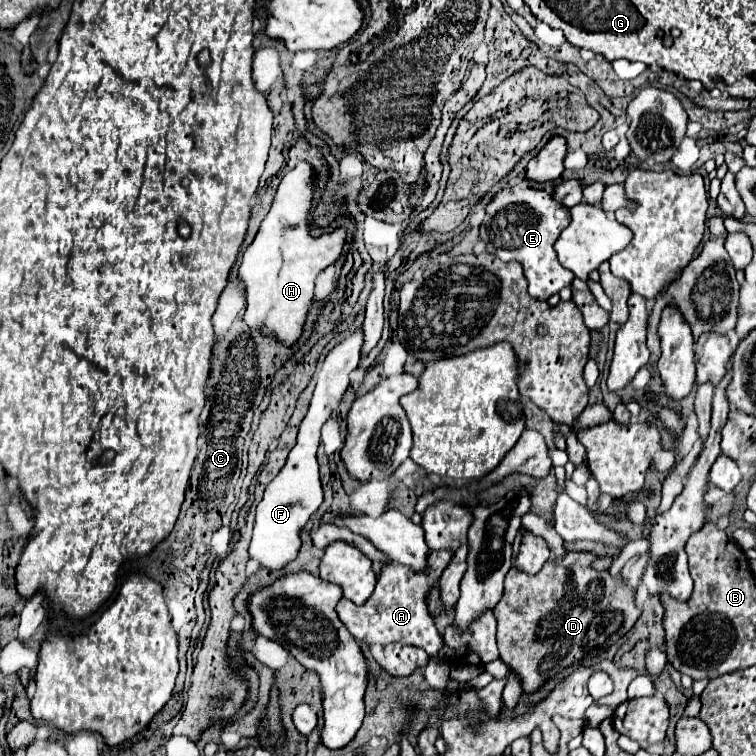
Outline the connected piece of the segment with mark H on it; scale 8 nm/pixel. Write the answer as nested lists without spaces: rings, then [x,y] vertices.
[[[300,162],[282,178],[274,204],[240,264],[240,282],[246,288],[248,300],[244,320],[252,322],[252,326],[256,326],[262,334],[274,334],[286,346],[292,346],[302,334],[302,326],[314,298],[314,278],[340,258],[346,242],[346,232],[342,228],[324,232],[322,236],[312,236],[308,210],[314,188],[314,174],[308,162]]]

